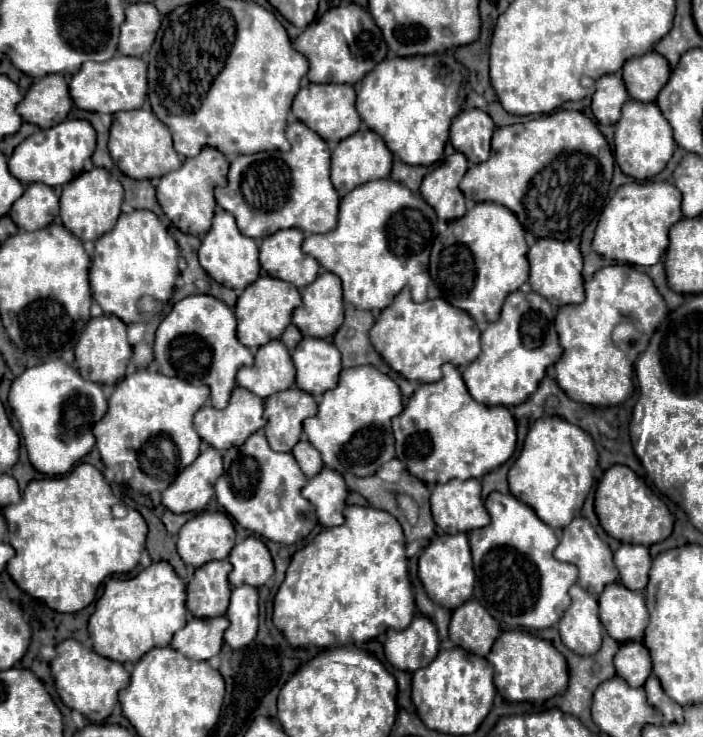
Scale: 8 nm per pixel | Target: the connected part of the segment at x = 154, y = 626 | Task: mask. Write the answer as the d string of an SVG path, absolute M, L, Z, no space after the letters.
M153 562L133 578L109 578L103 596L89 618L93 650L115 662L137 662L157 646L169 646L173 634L185 626L185 582L169 562Z

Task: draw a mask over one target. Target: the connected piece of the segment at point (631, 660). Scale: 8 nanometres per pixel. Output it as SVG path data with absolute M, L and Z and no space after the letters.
M625 642L615 654L617 676L625 678L629 686L643 686L651 674L649 650L641 642Z

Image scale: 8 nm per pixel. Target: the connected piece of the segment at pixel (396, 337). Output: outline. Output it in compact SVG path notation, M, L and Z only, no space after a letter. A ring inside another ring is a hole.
M401 290L393 304L387 306L381 316L377 318L375 326L371 328L371 342L375 346L375 350L383 356L383 360L399 374L403 374L407 380L417 380L417 382L437 382L441 378L441 366L445 362L451 362L455 366L467 366L471 364L479 352L479 328L475 324L473 318L469 318L469 314L465 314L463 310L451 306L449 302L445 302L443 298L435 298L435 300L425 300L421 304L413 302L409 296L409 290Z

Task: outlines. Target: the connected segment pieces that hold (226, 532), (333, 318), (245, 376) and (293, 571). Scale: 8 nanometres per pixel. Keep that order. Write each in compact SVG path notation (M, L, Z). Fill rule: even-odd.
M201 512L189 520L177 538L177 552L189 566L203 566L211 560L225 560L235 544L235 528L223 512Z
M323 272L303 290L303 304L293 312L293 324L303 336L331 338L343 324L341 278Z
M273 340L261 346L255 354L255 364L237 372L237 384L259 398L267 398L295 386L295 370L285 344L281 340Z
M347 506L343 510L345 514L345 522L341 526L335 526L335 528L323 528L315 538L313 542L309 542L305 548L297 550L291 558L291 564L287 568L287 574L285 574L285 580L275 596L275 602L273 602L273 624L277 630L283 632L283 636L287 638L287 642L291 646L321 646L321 648L327 648L327 646L355 646L355 644L363 644L363 642L369 642L373 638L377 638L379 634L387 632L387 630L405 630L405 626L409 626L409 622L413 620L413 614L415 614L415 600L413 600L413 592L411 592L411 584L409 584L409 578L407 578L407 556L405 556L405 534L403 534L403 528L401 524L397 522L395 516L391 516L389 512L385 510L377 510L373 506Z

